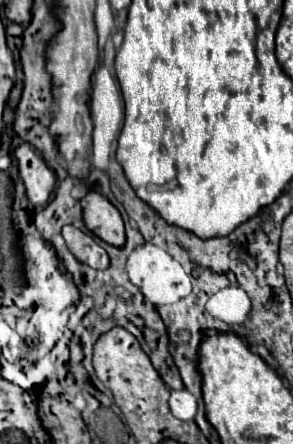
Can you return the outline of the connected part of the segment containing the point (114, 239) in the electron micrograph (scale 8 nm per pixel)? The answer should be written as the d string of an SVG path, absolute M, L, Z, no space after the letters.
M88 194L82 200L84 208L84 222L86 228L108 242L110 246L122 248L126 244L126 232L124 232L124 222L120 212L100 194Z

